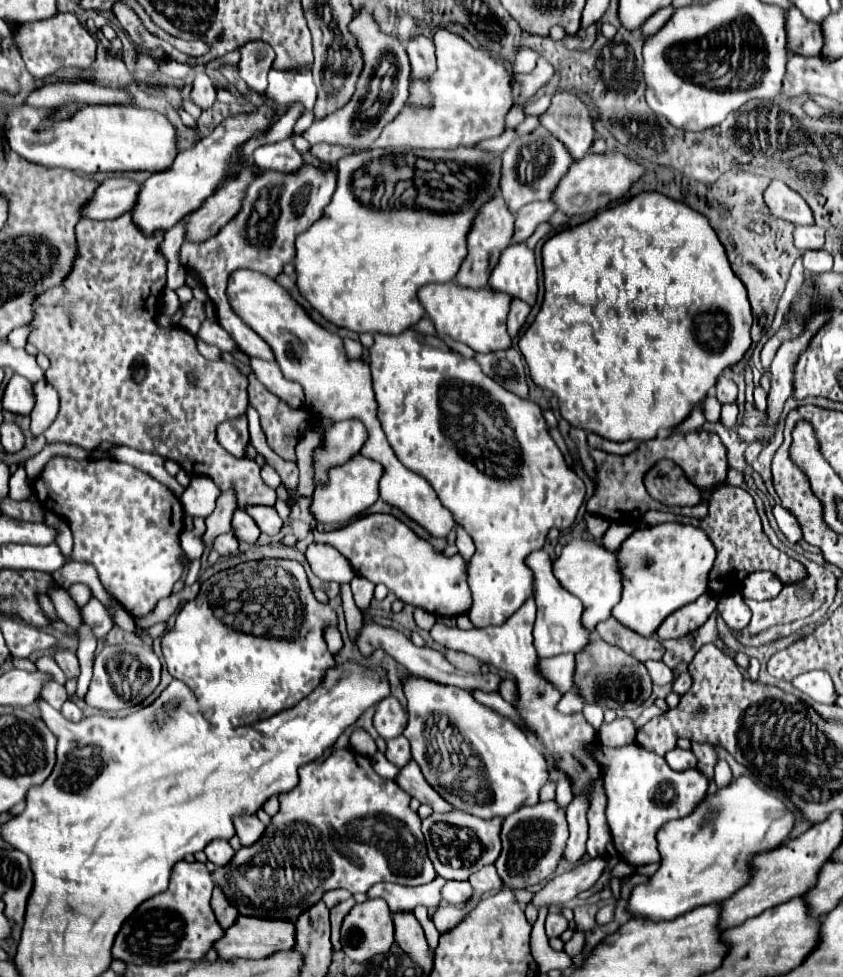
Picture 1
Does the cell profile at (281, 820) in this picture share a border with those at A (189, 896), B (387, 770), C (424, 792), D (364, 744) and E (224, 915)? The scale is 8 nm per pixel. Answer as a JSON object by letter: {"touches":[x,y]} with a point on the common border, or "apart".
{"A":{"touches":[211,878]},"B":{"touches":[376,772]},"C":{"touches":[402,789]},"D":{"touches":[358,752]},"E":{"touches":[227,898]}}

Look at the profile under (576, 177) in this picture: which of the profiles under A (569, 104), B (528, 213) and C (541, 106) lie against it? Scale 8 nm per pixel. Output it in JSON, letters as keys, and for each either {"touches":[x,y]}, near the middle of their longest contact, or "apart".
{"A":{"touches":[583,156]},"B":{"touches":[555,203]},"C":"apart"}

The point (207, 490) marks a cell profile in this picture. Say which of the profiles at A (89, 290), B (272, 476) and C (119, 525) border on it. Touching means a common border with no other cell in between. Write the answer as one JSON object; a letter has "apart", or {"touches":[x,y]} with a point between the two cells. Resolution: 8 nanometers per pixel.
{"A":{"touches":[210,478]},"B":"apart","C":{"touches":[181,505]}}

